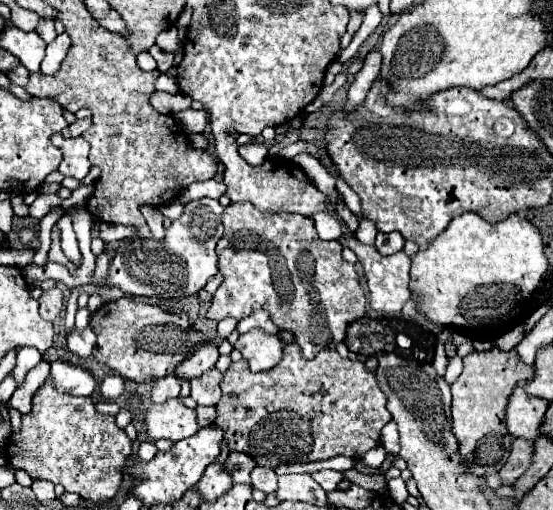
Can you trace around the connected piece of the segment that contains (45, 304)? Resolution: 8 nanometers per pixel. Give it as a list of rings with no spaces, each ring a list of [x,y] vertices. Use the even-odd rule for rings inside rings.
[[[51,288],[51,290],[43,292],[43,296],[39,298],[39,314],[45,320],[53,322],[61,316],[61,312],[63,312],[63,292],[61,292],[61,288]]]

